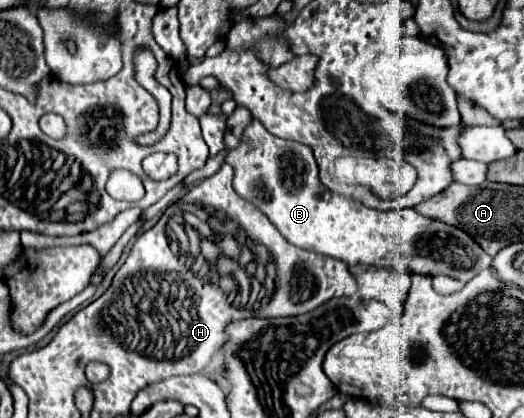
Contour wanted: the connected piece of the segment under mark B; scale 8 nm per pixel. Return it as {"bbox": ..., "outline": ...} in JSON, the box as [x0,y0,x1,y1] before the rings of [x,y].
{"bbox":[226,121,492,281],"outline":[[[252,121],[244,131],[240,147],[232,149],[226,159],[234,165],[234,189],[240,197],[258,205],[290,243],[306,251],[342,259],[348,265],[408,269],[420,275],[444,273],[460,281],[470,281],[492,263],[492,257],[458,227],[428,219],[414,209],[366,209],[358,201],[346,201],[346,197],[330,193],[318,179],[312,149],[274,137],[260,121]]]}

